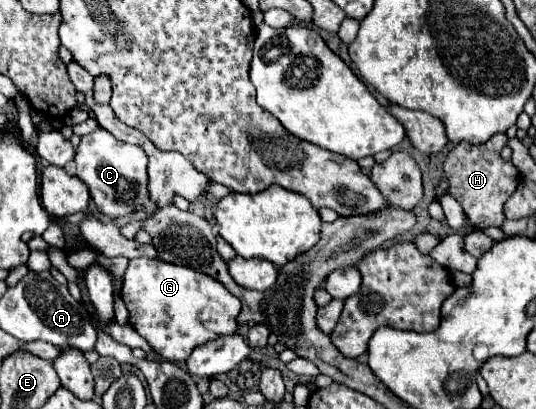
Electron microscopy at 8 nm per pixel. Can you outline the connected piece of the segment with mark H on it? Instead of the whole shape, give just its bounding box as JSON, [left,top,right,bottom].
[444,133,520,229]

